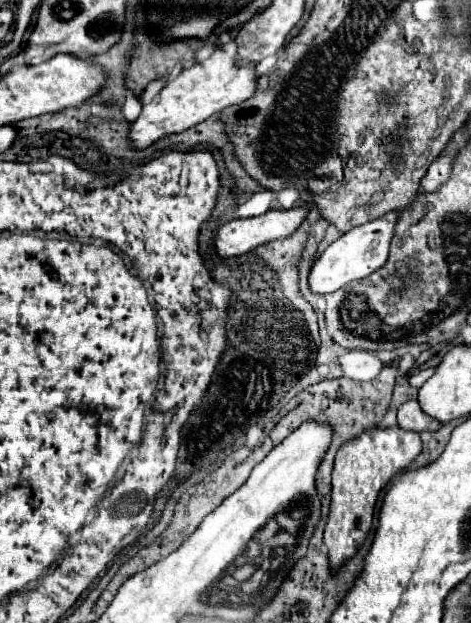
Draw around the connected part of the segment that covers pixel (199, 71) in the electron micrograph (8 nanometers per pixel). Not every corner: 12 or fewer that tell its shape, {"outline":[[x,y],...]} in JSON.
{"outline":[[229,39],[167,81],[129,129],[147,149],[255,93]]}

